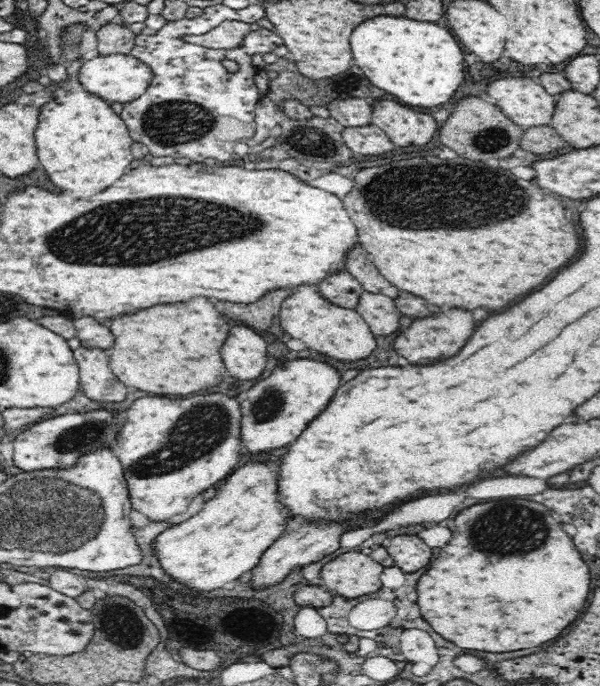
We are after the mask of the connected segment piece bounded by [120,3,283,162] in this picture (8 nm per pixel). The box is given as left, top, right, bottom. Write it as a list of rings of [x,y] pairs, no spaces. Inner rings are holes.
[[[223,3],[206,7],[198,17],[166,21],[166,25],[158,32],[146,31],[145,34],[136,36],[131,55],[150,66],[152,79],[144,94],[123,104],[120,118],[126,123],[132,140],[146,145],[152,156],[190,158],[192,162],[216,158],[218,162],[224,162],[234,154],[236,144],[255,135],[255,110],[262,97],[254,83],[258,69],[252,65],[252,56],[272,52],[278,46],[282,46],[283,40],[278,33],[274,34],[266,28],[250,32],[237,47],[231,49],[206,48],[182,40],[185,35],[202,35],[216,29],[226,18],[225,12],[226,5]],[[222,60],[234,60],[239,64],[239,71],[228,72],[222,65]]]

